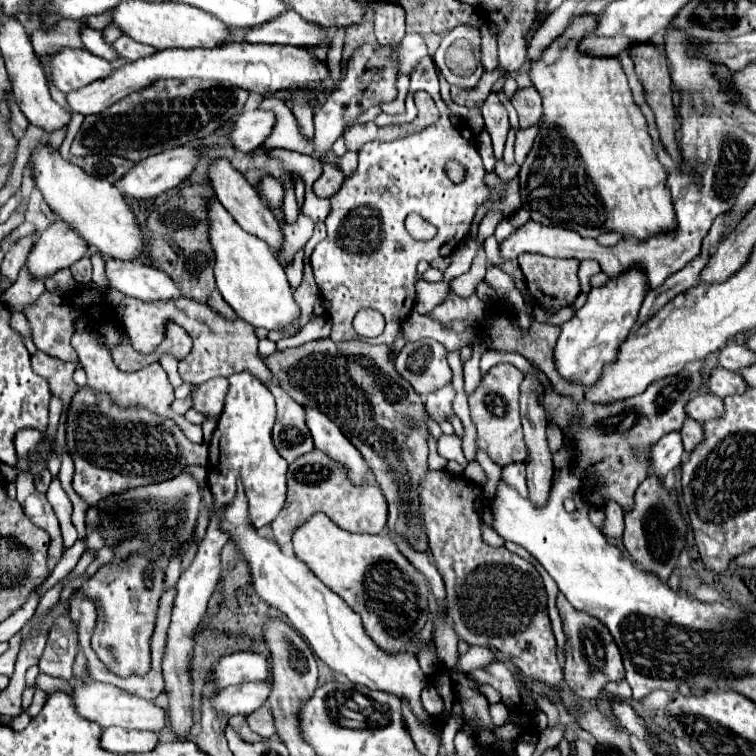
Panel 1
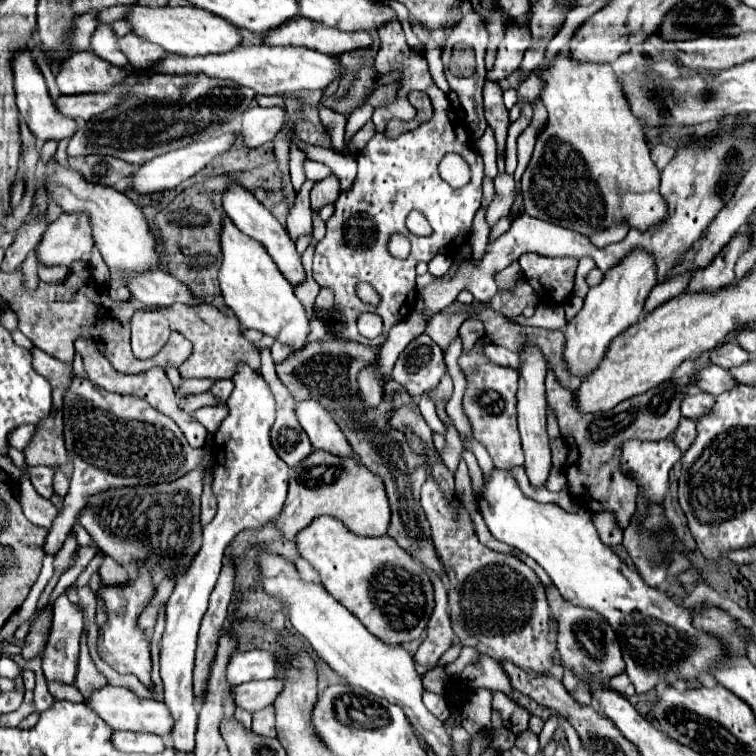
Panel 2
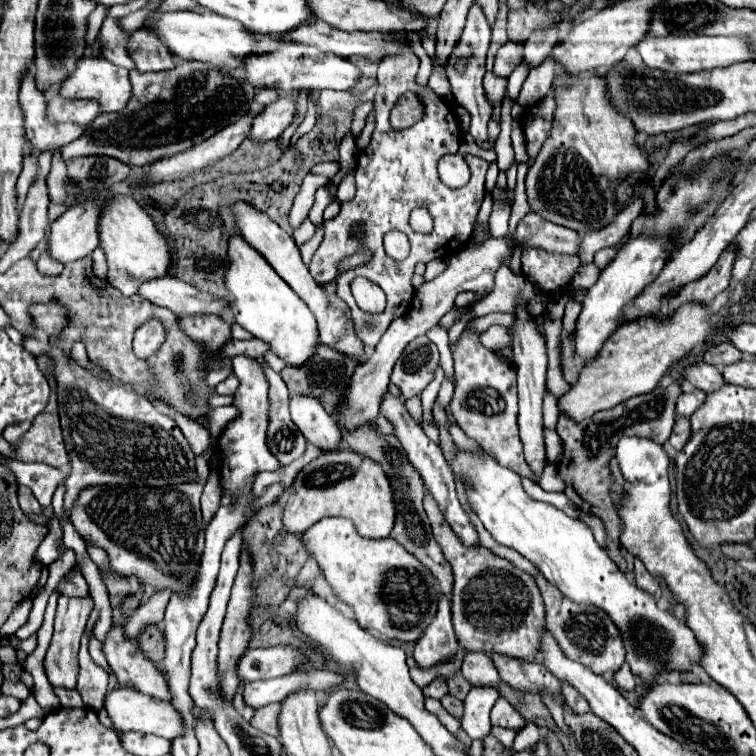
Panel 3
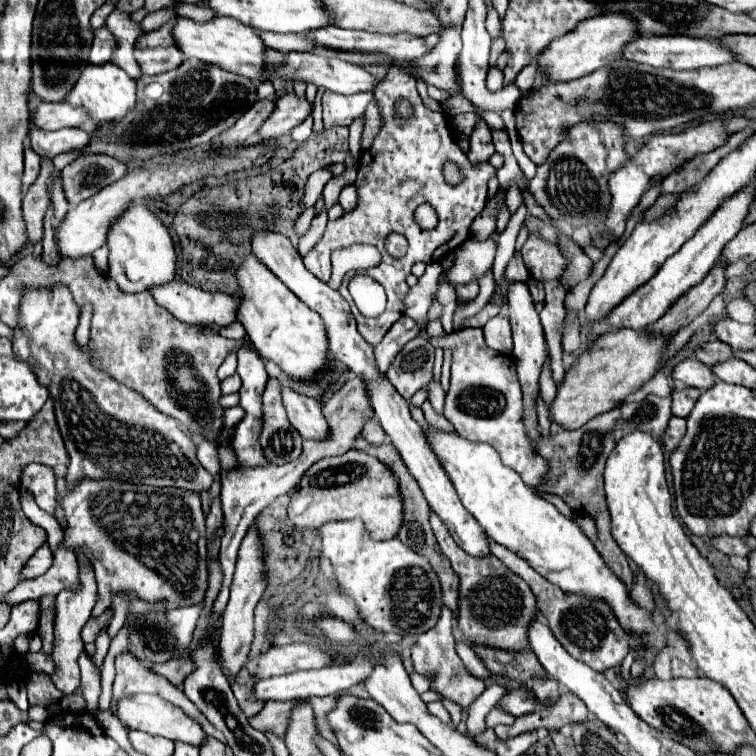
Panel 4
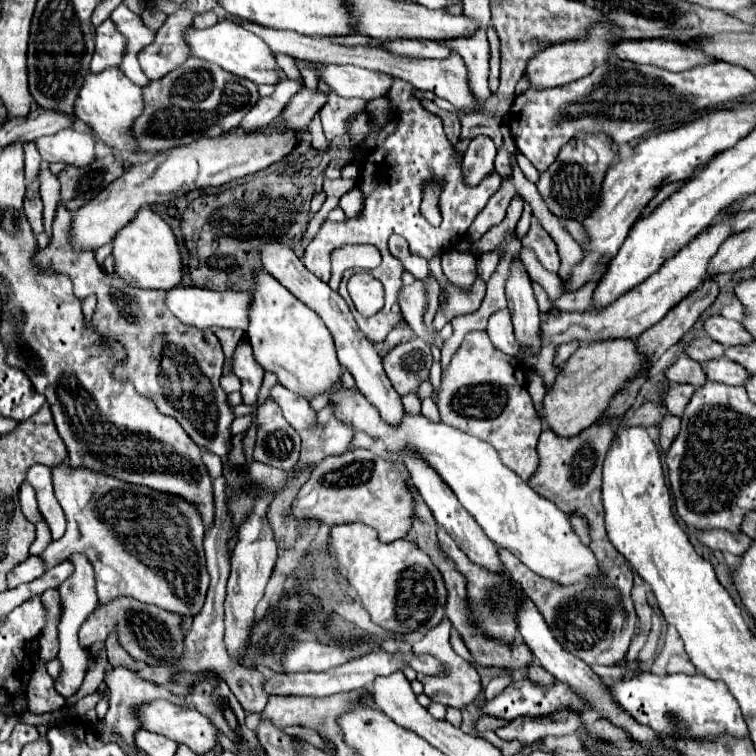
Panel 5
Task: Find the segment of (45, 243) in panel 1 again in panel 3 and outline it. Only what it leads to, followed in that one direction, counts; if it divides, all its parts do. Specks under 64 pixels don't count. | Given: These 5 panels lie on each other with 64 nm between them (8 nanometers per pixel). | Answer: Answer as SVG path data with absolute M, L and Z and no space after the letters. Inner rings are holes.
M88 200L84 204L70 206L58 220L50 224L50 234L46 236L46 252L56 262L74 262L80 258L86 258L92 254L92 250L98 246L98 232L96 232L96 220L98 220L98 206L96 202Z

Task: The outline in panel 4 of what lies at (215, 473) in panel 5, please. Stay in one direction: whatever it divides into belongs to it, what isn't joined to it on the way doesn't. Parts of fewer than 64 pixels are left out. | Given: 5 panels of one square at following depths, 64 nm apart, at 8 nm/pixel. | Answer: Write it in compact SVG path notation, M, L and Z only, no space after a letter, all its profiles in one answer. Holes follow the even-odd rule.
M202 438L198 444L196 444L196 454L198 454L198 460L200 460L200 464L212 474L212 476L216 476L218 474L218 454L216 454L216 446L210 442L210 440L206 440L206 438Z

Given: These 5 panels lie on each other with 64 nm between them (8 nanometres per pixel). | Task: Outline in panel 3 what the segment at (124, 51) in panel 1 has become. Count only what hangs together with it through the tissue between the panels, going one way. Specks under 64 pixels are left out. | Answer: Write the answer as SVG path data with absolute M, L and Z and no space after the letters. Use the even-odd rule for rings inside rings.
M144 28L130 34L128 54L140 72L160 72L174 68L174 56Z

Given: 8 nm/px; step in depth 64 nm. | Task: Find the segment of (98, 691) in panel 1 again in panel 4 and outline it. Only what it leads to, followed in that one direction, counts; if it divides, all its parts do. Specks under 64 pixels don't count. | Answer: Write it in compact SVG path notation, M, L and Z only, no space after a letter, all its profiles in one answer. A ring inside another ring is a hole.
M134 694L134 696L124 696L116 704L116 718L128 728L128 730L142 730L148 734L158 734L168 740L182 740L182 742L192 742L192 744L202 744L204 740L204 730L198 722L194 722L190 716L186 716L178 706L162 700L160 696L152 694Z

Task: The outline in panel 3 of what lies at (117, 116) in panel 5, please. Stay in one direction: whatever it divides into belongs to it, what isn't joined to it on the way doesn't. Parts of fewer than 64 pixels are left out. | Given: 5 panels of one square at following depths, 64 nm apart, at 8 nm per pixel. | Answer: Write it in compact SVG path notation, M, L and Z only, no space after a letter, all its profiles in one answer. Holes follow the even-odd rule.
M82 56L76 62L76 70L66 80L62 80L60 94L64 98L92 98L92 100L100 102L102 112L118 112L120 108L124 108L124 104L132 96L128 70L116 66L100 56Z

